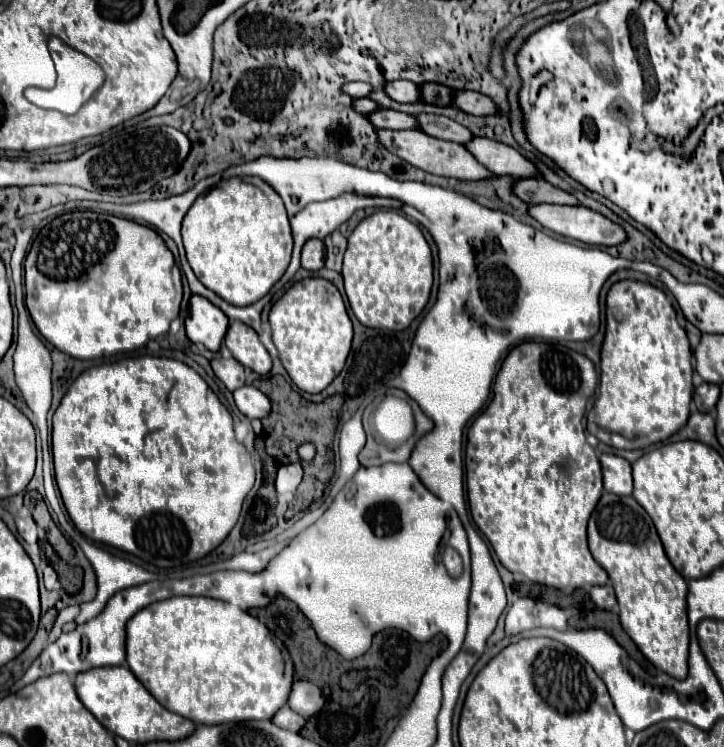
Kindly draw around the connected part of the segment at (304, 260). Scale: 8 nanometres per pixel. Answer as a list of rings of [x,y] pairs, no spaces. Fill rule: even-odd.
[[[309,240],[301,252],[301,266],[305,270],[321,270],[325,260],[325,246],[321,240]]]

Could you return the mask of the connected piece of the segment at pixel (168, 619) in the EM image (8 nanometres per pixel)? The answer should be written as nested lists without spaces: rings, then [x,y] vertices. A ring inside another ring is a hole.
[[[173,596],[169,600],[151,604],[149,608],[143,608],[141,612],[137,612],[127,624],[127,666],[139,678],[139,682],[157,698],[159,704],[163,704],[167,710],[171,710],[175,714],[181,714],[181,716],[197,722],[197,724],[225,724],[225,722],[241,722],[241,720],[271,720],[275,716],[275,712],[287,704],[287,698],[289,698],[289,692],[291,692],[291,686],[293,686],[293,676],[285,668],[283,652],[275,644],[273,634],[269,632],[269,628],[263,622],[259,622],[249,612],[245,612],[241,608],[235,608],[227,602],[219,602],[215,598],[201,598],[201,596],[199,598],[197,596]]]

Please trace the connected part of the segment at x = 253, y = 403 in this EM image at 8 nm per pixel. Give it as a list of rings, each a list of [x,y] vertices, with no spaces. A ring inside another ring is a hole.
[[[243,386],[243,388],[235,390],[233,398],[235,398],[235,406],[239,408],[239,412],[245,414],[249,420],[253,420],[253,418],[263,420],[271,412],[269,398],[255,386]]]

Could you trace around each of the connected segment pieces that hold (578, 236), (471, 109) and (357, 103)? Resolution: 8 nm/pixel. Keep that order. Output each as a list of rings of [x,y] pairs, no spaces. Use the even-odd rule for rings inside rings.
[[[539,204],[531,206],[529,214],[545,228],[591,246],[617,246],[627,240],[627,232],[621,224],[583,206]]]
[[[469,90],[455,92],[453,102],[455,102],[457,108],[461,108],[463,112],[473,114],[473,116],[493,116],[493,114],[499,114],[499,106],[489,96],[485,96],[481,92],[469,92]]]
[[[361,98],[361,100],[353,100],[353,108],[357,110],[357,112],[361,112],[361,114],[371,114],[371,112],[375,112],[377,108],[381,108],[375,100],[371,100],[371,98]]]

